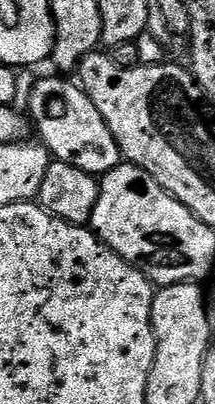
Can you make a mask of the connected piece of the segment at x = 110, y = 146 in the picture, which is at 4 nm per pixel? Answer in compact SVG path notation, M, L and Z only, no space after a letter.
M58 78L62 79L42 79L30 91L28 118L33 130L36 135L38 131L39 136L37 135L37 138L57 162L76 165L76 169L84 169L84 173L95 177L106 175L113 167L117 167L120 162L120 152L116 141L112 137L104 117L100 117L100 109L96 109L96 105L92 105L92 101L78 86L77 82L70 80L69 83L66 80L69 78Z

